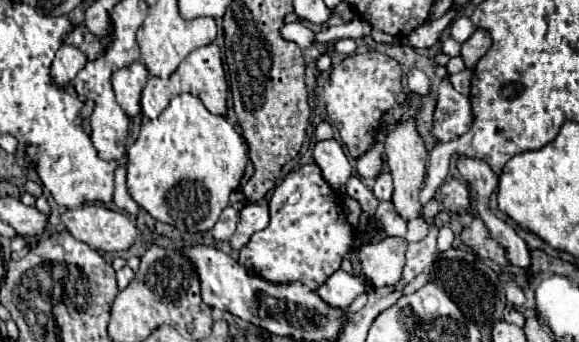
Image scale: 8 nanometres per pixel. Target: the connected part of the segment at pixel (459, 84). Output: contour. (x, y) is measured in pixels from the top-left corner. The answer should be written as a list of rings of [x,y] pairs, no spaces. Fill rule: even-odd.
[[[465,69],[460,73],[451,75],[449,77],[450,82],[453,84],[453,87],[461,94],[469,96],[470,86],[471,86],[471,77],[473,71]]]

